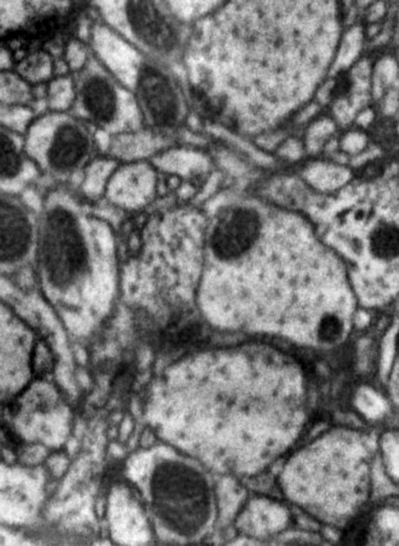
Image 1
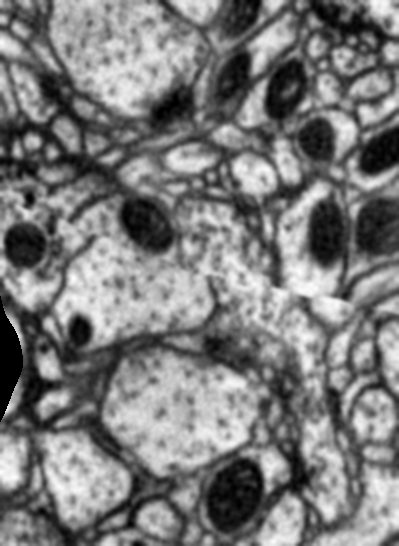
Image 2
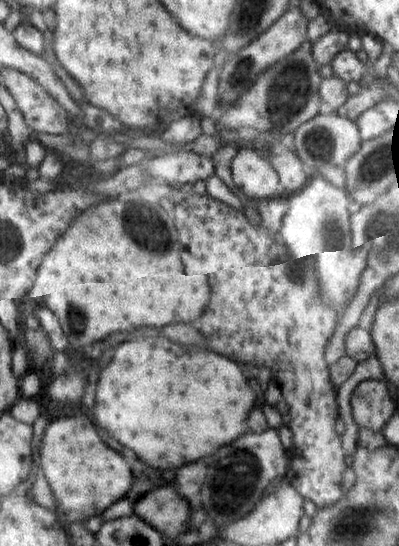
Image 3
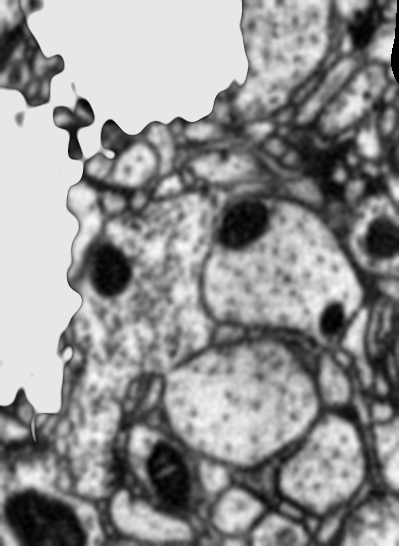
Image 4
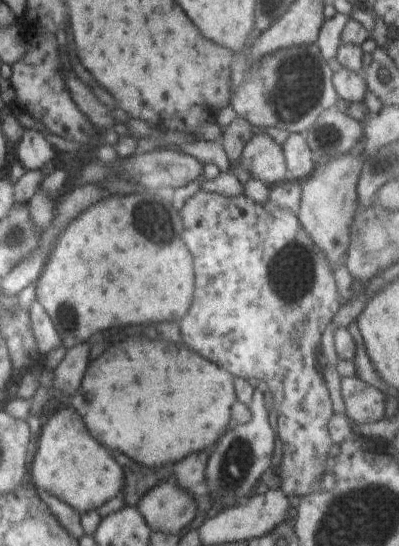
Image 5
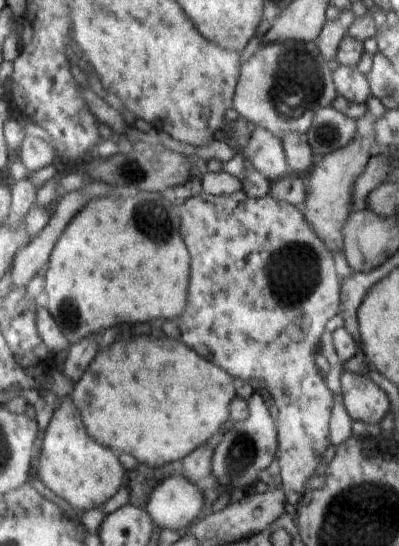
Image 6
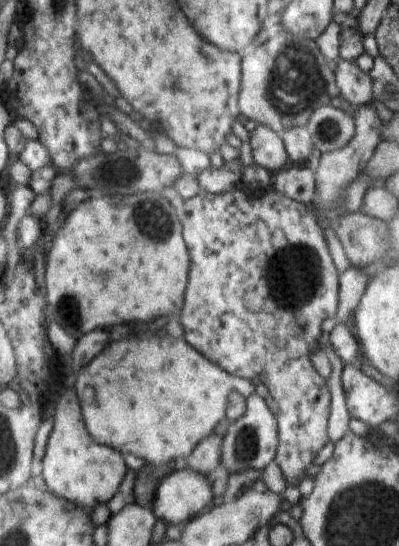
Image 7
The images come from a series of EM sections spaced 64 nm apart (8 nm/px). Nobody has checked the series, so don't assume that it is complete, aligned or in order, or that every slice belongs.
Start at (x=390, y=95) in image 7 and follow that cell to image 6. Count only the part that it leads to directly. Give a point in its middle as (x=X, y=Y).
(x=385, y=83)

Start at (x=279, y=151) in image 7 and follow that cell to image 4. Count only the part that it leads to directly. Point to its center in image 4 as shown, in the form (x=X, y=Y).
(x=134, y=165)

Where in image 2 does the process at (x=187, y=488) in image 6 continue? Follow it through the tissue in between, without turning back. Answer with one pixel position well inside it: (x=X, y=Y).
(x=157, y=518)

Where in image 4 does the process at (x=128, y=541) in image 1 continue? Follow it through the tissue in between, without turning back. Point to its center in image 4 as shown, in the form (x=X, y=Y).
(x=131, y=517)

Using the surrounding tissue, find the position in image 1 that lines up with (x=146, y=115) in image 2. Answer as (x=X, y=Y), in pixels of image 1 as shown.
(x=239, y=120)

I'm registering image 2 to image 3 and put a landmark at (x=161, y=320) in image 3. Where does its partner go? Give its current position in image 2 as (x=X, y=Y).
(x=164, y=328)

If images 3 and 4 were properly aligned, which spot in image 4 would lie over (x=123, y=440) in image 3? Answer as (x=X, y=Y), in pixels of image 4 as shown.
(x=285, y=443)

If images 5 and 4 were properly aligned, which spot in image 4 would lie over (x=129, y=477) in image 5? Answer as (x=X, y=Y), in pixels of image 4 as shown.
(x=269, y=477)

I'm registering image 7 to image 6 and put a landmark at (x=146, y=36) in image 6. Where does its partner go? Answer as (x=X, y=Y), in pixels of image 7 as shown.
(x=146, y=36)

